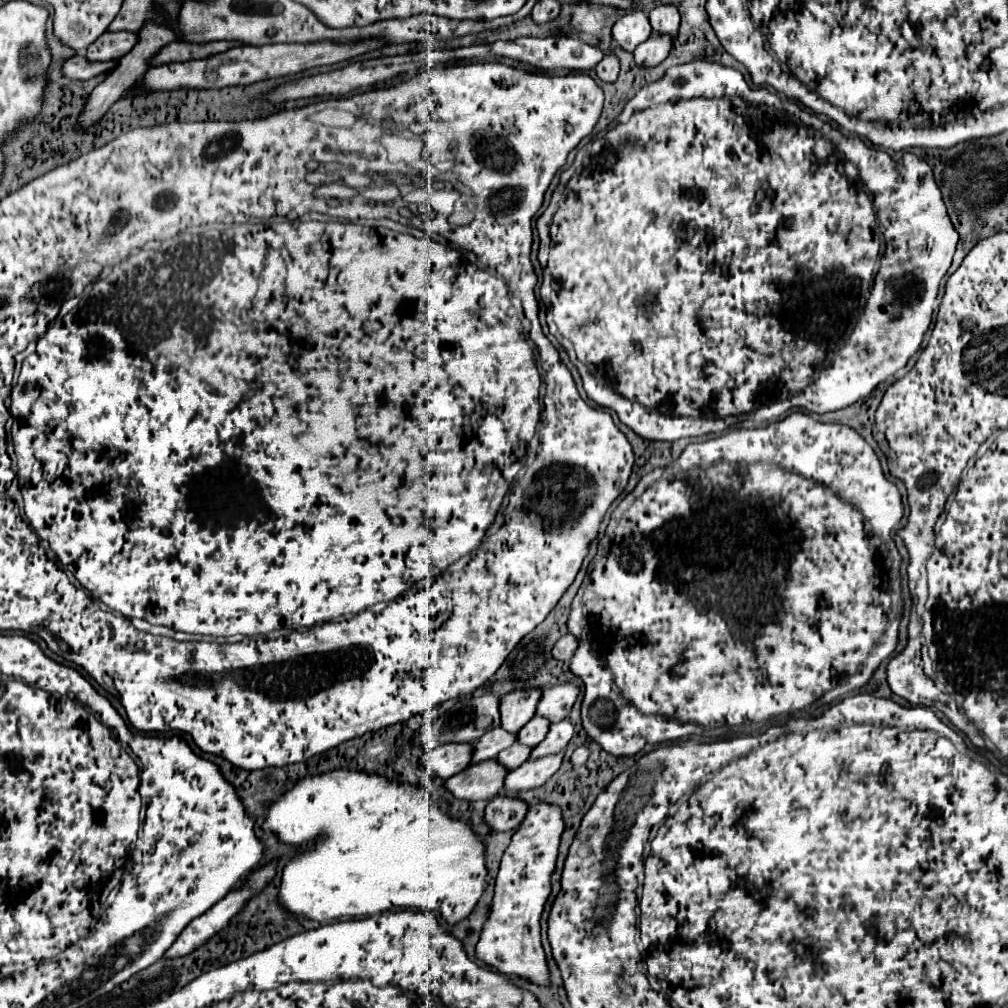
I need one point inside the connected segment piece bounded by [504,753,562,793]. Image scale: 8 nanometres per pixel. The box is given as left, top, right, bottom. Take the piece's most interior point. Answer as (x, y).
(532, 774)

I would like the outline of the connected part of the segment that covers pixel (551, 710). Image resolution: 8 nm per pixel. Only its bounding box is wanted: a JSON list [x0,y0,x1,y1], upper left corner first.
[536,683,580,723]

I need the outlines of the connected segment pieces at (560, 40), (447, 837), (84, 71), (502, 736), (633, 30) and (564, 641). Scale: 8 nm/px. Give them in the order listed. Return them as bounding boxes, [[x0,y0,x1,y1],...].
[[488,37,604,71],[264,769,486,923],[62,53,112,81],[472,727,516,763],[612,11,652,51],[552,635,576,661]]

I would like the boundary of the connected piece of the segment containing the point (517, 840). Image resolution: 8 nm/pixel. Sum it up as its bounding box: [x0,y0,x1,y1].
[476,803,564,985]

